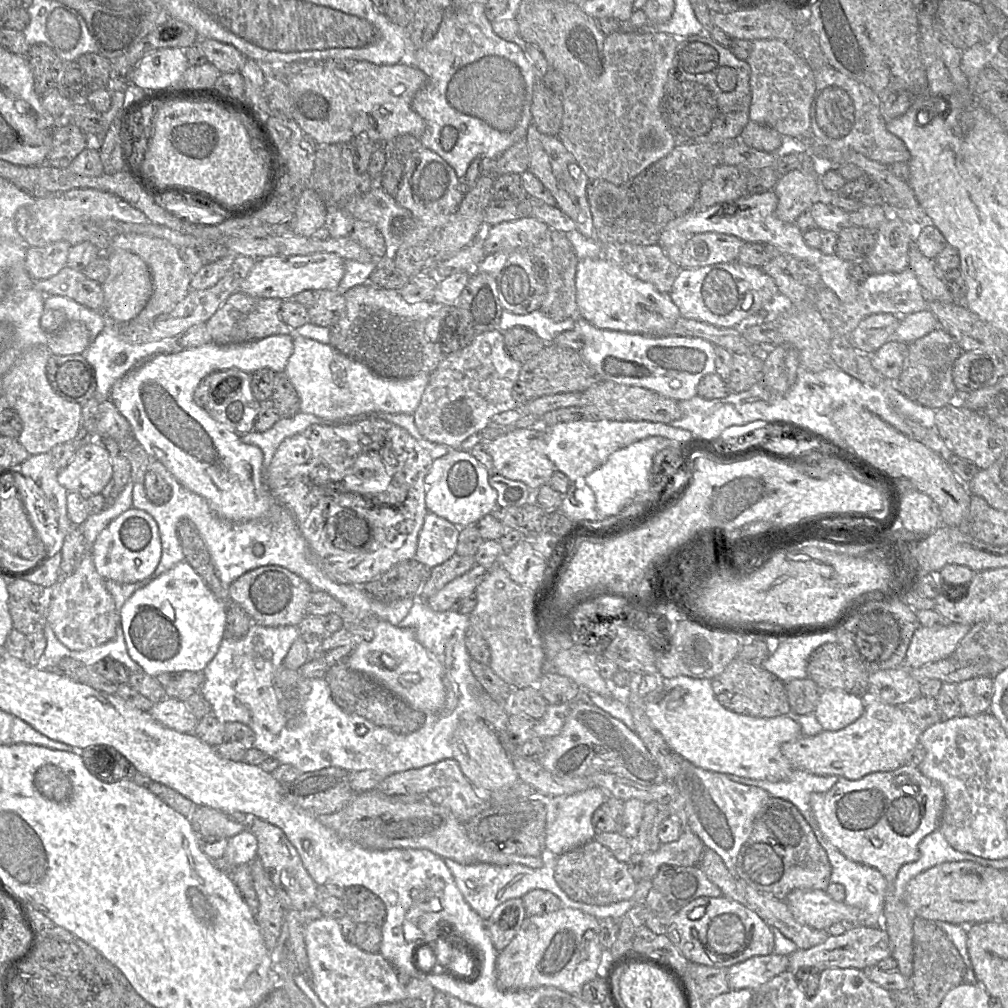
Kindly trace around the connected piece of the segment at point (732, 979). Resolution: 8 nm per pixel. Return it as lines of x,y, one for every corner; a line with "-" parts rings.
774,953
754,956
727,968
727,981
730,990
755,990
788,969
788,956

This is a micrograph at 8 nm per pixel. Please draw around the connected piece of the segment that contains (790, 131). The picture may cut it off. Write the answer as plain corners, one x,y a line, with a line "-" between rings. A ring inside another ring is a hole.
786,41
751,42
752,51
746,60
751,69
750,120
775,129
784,138
803,139
810,135
810,109
816,90
814,71

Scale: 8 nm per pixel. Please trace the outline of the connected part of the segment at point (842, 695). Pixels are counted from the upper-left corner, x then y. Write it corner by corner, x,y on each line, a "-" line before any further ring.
822,690
813,713
823,730
838,731
863,714
865,700
839,690

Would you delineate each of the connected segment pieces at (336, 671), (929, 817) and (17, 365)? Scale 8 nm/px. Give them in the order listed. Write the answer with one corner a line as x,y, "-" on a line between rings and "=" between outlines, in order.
346,660
330,666
324,677
330,687
334,702
345,712
360,715
376,726
396,734
407,735
419,730
425,723
426,714
390,691
374,677
352,669
=
903,765
892,771
869,773
857,780
848,780
841,777
829,791
825,793
812,793
810,803
819,828
829,842
848,859
877,869
886,878
888,885
889,883
893,883
901,866
918,860
920,857
919,844
923,838
934,830
939,829
939,822
944,806
944,791
937,782
924,776
917,766
=
34,346
24,351
2,376
2,386
9,408
21,419
22,432
18,442
29,455
50,452
56,445
71,442
82,426
82,406
57,395
46,376
46,364
51,352
46,346

